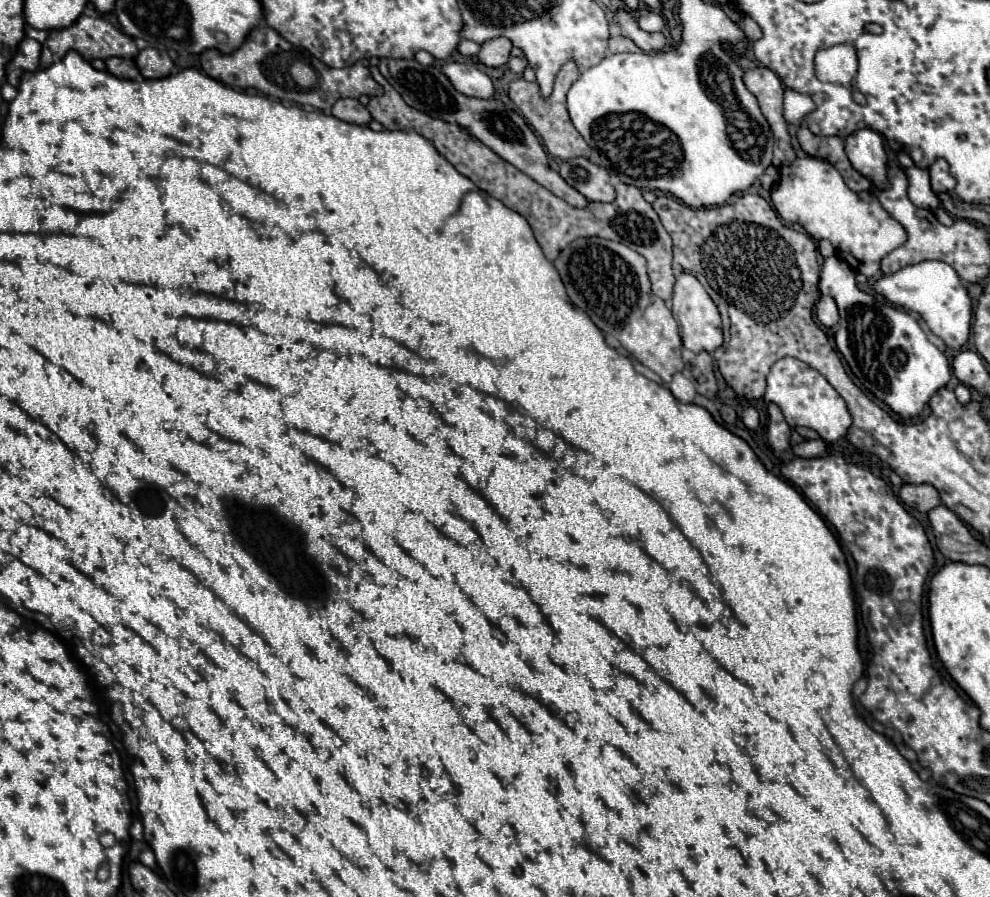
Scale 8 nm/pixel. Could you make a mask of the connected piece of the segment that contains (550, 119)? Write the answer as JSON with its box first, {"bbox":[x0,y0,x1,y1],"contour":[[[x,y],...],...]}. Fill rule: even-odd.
{"bbox":[508,60,590,160],"contour":[[[568,60],[562,70],[556,74],[556,80],[554,80],[554,90],[548,98],[544,98],[540,94],[540,88],[536,82],[526,82],[524,78],[518,78],[518,80],[512,80],[510,82],[510,88],[508,88],[508,96],[510,100],[516,104],[516,108],[520,110],[520,114],[524,116],[524,120],[536,130],[536,134],[544,140],[544,146],[546,150],[554,156],[554,158],[560,158],[560,160],[570,160],[570,158],[576,158],[576,156],[584,156],[584,158],[590,158],[590,152],[588,152],[588,144],[584,144],[584,138],[576,132],[576,128],[572,126],[570,122],[570,116],[568,116],[568,110],[566,110],[566,92],[568,88],[572,86],[572,82],[580,76],[580,70],[576,66],[574,60]]]}

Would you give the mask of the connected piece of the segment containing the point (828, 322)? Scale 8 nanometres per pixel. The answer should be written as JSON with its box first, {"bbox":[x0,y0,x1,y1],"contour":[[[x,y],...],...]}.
{"bbox":[816,296,838,328],"contour":[[[820,296],[818,304],[816,304],[816,316],[826,328],[830,328],[838,322],[838,308],[836,308],[836,302],[832,296]]]}

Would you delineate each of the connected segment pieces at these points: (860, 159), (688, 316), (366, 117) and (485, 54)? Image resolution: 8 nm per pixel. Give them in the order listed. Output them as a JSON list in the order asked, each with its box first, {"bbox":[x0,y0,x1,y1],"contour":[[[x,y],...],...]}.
[{"bbox":[846,128,888,188],"contour":[[[864,128],[850,134],[846,138],[846,156],[858,172],[868,176],[878,188],[884,188],[884,176],[888,166],[884,140],[878,132]]]},{"bbox":[672,272,722,352],"contour":[[[682,272],[676,278],[674,284],[674,298],[672,298],[672,314],[678,320],[680,336],[684,348],[692,352],[714,352],[722,344],[722,324],[720,324],[720,312],[712,298],[704,292],[704,286],[696,280],[696,276]]]},{"bbox":[332,98,372,126],"contour":[[[340,98],[334,106],[332,106],[332,114],[344,122],[350,122],[350,124],[360,124],[360,126],[368,126],[372,116],[370,112],[358,102],[358,100],[352,100],[352,98]]]},{"bbox":[478,36,512,66],"contour":[[[500,36],[500,38],[492,38],[492,40],[484,42],[478,58],[486,66],[504,66],[510,58],[510,50],[512,50],[512,42],[508,38]]]}]

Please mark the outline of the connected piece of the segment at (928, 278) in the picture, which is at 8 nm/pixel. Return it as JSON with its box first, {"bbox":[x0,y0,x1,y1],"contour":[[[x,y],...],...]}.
{"bbox":[858,262,972,350],"contour":[[[920,262],[920,264],[910,264],[910,266],[904,266],[900,268],[898,272],[894,274],[884,274],[880,276],[876,282],[870,284],[870,280],[862,274],[858,274],[858,282],[860,284],[868,284],[872,288],[874,294],[882,296],[888,304],[894,304],[894,306],[900,306],[904,310],[912,310],[912,312],[918,312],[920,318],[926,322],[926,326],[930,328],[930,332],[938,338],[944,340],[944,344],[952,350],[960,350],[968,336],[970,336],[970,320],[972,320],[972,302],[970,302],[970,296],[968,292],[960,286],[960,278],[956,276],[954,268],[944,264],[944,262]]]}

